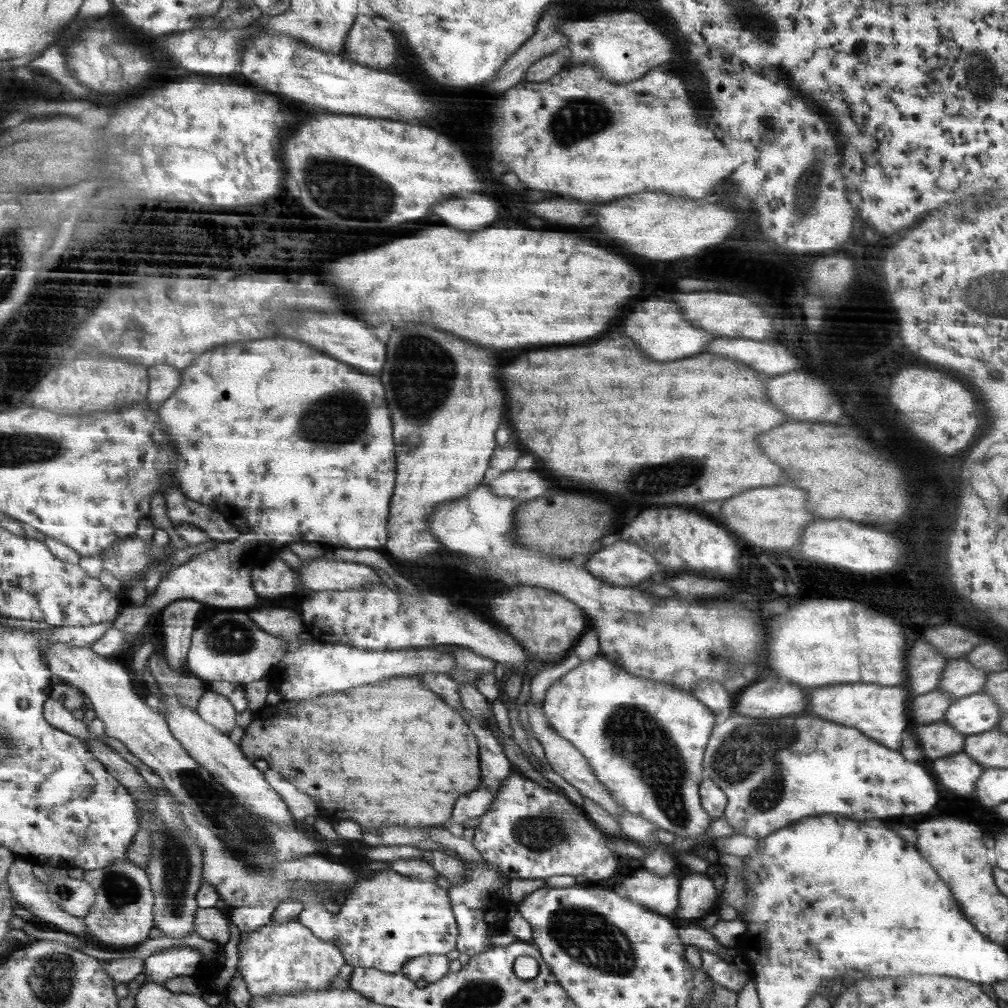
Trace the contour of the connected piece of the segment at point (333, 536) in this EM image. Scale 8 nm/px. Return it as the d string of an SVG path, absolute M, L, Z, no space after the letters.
M276 336L275 340L265 338L265 340L218 345L214 350L199 356L189 368L183 369L179 388L159 409L162 427L174 442L174 449L178 450L174 476L180 484L180 489L191 500L210 506L224 514L239 529L241 536L233 541L217 541L213 549L202 552L183 565L173 568L170 575L158 583L154 595L147 595L145 603L140 607L134 607L132 604L124 605L122 612L114 621L115 628L128 634L126 636L128 643L124 646L123 652L131 648L135 638L149 627L147 623L149 619L163 612L166 606L173 602L197 601L205 606L217 606L219 610L241 610L242 612L262 608L265 604L259 604L262 599L253 588L251 572L272 557L276 553L273 550L280 550L291 542L316 542L325 548L335 546L335 548L353 548L355 551L359 551L359 548L369 548L373 551L380 551L379 548L384 549L389 540L389 510L391 510L396 489L398 464L395 442L393 442L392 414L385 392L386 388L381 378L367 376L350 364L341 362L326 352L319 352L311 348L309 344L303 344L302 341L280 336Z

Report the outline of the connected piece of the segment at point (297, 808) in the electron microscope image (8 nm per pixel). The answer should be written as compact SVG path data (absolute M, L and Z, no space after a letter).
M268 768L263 772L265 780L271 784L271 788L275 788L277 794L281 794L283 802L289 806L293 818L298 822L299 827L306 816L315 816L319 813L317 804L314 799L298 791L294 785L291 785L282 775Z

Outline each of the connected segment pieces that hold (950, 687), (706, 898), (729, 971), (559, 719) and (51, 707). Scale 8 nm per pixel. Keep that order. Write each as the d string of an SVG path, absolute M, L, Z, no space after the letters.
M960 657L945 662L941 682L937 688L948 694L951 700L963 698L981 692L985 688L987 673L978 667L971 666L969 659Z
M693 872L680 882L679 896L675 920L685 922L684 925L687 925L706 916L713 902L717 902L719 892L713 887L706 874Z
M702 948L698 949L701 951L702 960L700 968L706 971L712 982L716 982L719 986L738 993L751 978L749 973L738 969L735 964L730 965L718 955L711 954Z
M598 655L588 661L583 661L577 668L574 668L571 672L563 676L563 678L557 680L555 684L552 684L545 697L543 709L549 724L557 731L557 734L564 736L565 740L569 741L572 746L575 746L575 749L583 753L583 756L587 759L587 763L595 771L599 783L609 789L609 793L613 795L613 798L621 804L621 807L625 811L630 811L633 815L643 817L643 820L646 822L653 824L660 830L674 834L679 839L693 838L708 829L712 820L701 809L698 790L704 776L702 757L706 751L710 733L713 732L713 722L715 720L713 720L713 713L706 706L703 706L691 693L683 692L683 690L678 689L676 686L667 683L635 676L621 665L611 662L607 657Z
M50 698L46 702L46 719L59 730L67 731L67 734L82 738L83 741L91 741L96 736L89 730L87 724L81 719L75 718L70 710L65 708L63 702Z

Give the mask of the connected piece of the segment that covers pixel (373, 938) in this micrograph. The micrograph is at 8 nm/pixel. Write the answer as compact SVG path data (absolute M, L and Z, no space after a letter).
M392 868L377 870L367 880L353 886L353 893L346 897L339 914L333 914L322 903L310 904L298 916L307 928L327 942L335 942L353 967L376 968L388 973L398 973L403 965L425 955L446 955L458 945L460 930L449 892L443 883L412 879Z

